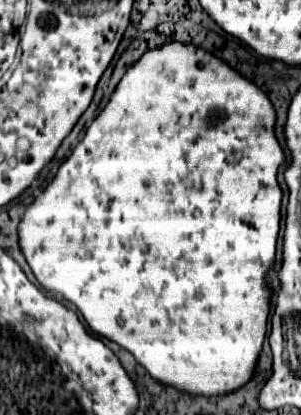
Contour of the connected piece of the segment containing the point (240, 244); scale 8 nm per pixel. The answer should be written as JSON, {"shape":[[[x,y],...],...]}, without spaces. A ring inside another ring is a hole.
{"shape":[[[167,42],[161,48],[145,52],[141,60],[127,70],[117,90],[113,92],[109,104],[87,128],[85,138],[77,144],[77,148],[73,148],[67,160],[59,166],[55,180],[41,192],[41,196],[35,198],[35,202],[23,214],[23,220],[19,224],[19,244],[35,278],[49,292],[57,292],[67,302],[75,304],[95,334],[119,342],[119,346],[127,348],[155,380],[195,396],[219,396],[241,388],[251,380],[255,362],[259,358],[265,340],[265,324],[269,318],[269,292],[265,288],[263,276],[267,274],[267,270],[275,260],[275,246],[277,246],[279,220],[281,220],[279,210],[281,210],[283,192],[277,184],[277,170],[279,164],[285,162],[285,154],[273,134],[273,124],[275,124],[275,110],[265,92],[261,92],[253,82],[245,80],[225,62],[217,60],[213,54],[193,44],[179,44],[179,42]],[[91,264],[99,268],[93,272],[93,278],[89,276]]]}

